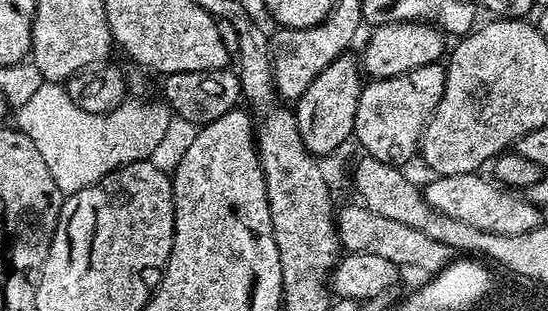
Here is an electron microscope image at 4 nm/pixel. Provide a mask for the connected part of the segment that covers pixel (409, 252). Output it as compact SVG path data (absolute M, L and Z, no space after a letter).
M358 202L337 213L337 225L341 247L347 253L376 254L380 258L388 258L388 262L403 269L419 268L422 272L428 272L426 274L440 273L456 259L456 252L452 246L436 242L435 239L428 238L427 235L411 226L396 222L395 219L372 213Z

